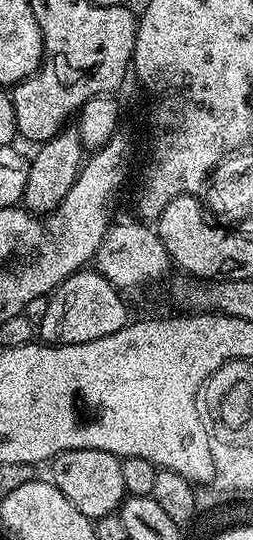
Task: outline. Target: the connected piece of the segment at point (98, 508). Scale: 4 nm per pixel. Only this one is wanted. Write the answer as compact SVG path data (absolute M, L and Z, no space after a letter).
M67 449L58 453L49 462L51 468L50 480L81 511L81 515L89 518L104 517L116 512L122 505L124 497L128 496L125 479L121 476L121 458L109 451L96 449Z

